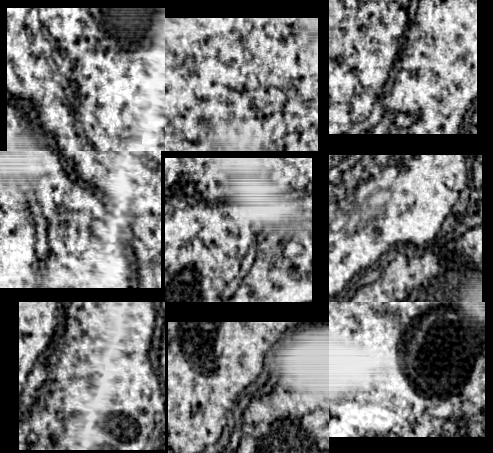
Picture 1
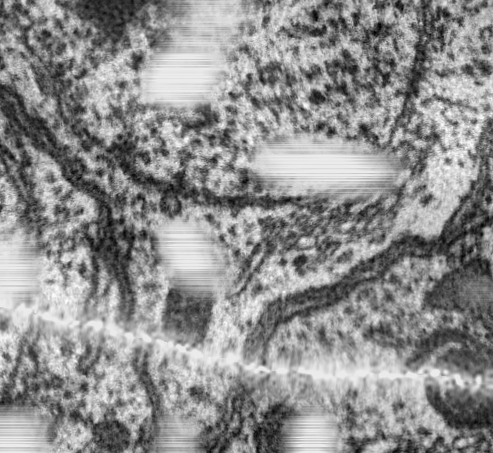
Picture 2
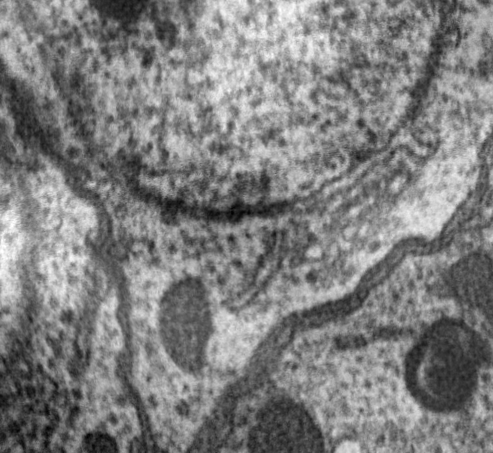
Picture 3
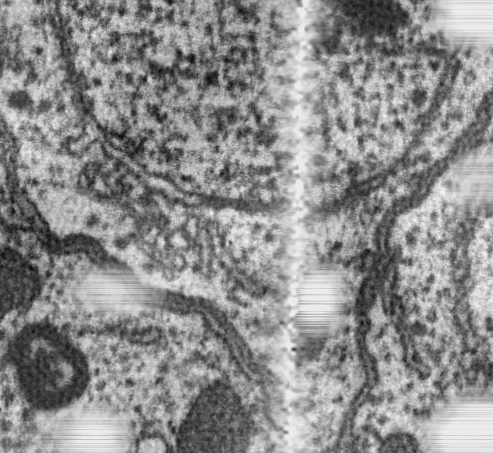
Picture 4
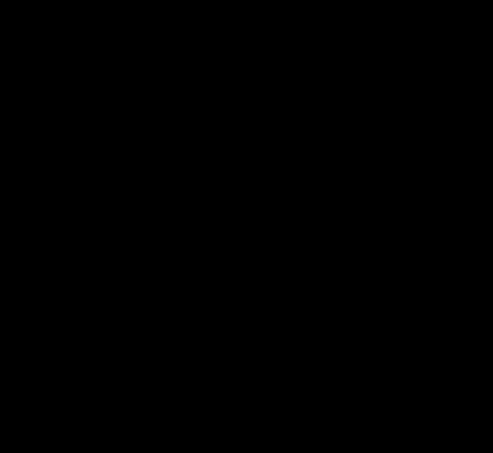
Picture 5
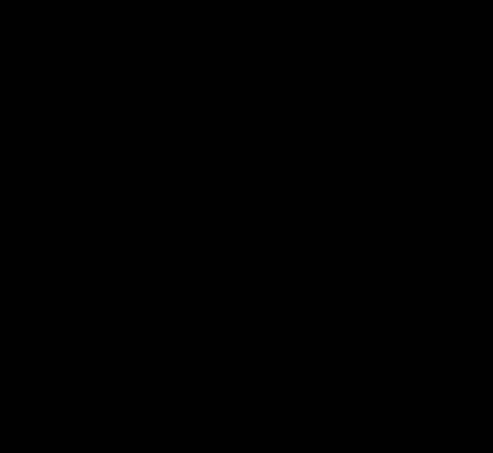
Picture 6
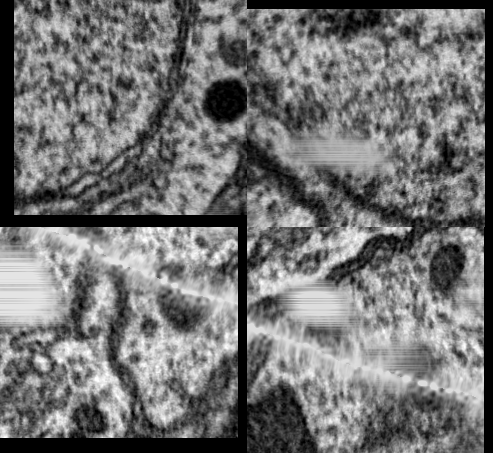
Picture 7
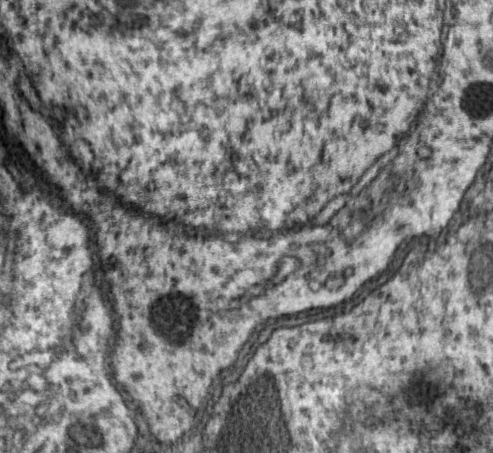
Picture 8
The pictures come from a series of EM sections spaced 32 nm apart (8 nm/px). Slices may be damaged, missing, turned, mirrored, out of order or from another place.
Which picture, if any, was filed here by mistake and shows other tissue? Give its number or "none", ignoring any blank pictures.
none

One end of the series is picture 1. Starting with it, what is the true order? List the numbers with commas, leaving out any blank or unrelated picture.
1, 2, 3, 4, 7, 8

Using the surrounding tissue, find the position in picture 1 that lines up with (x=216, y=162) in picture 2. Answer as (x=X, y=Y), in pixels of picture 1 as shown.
(x=207, y=167)

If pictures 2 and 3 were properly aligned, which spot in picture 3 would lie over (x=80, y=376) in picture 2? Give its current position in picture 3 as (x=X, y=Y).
(x=73, y=382)

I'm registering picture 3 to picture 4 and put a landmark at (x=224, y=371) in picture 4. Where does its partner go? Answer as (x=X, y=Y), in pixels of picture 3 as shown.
(x=272, y=382)

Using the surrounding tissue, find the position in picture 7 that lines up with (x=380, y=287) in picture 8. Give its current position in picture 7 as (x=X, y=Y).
(x=352, y=273)

